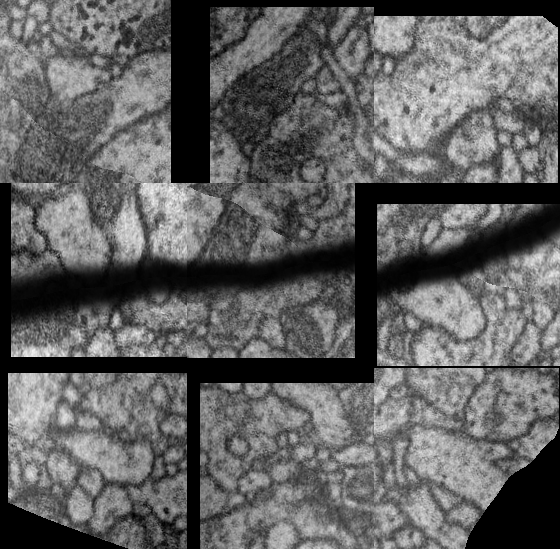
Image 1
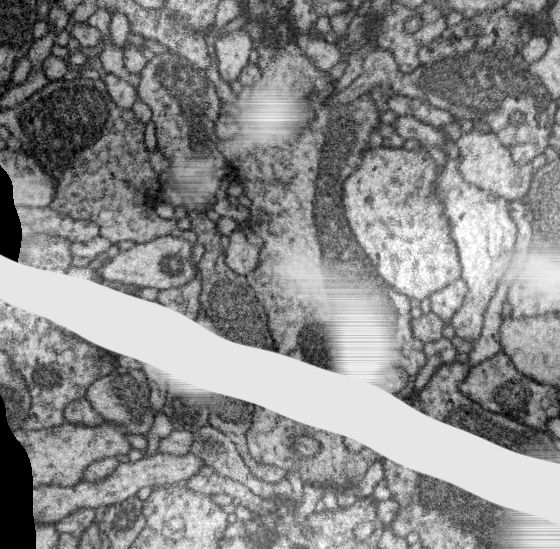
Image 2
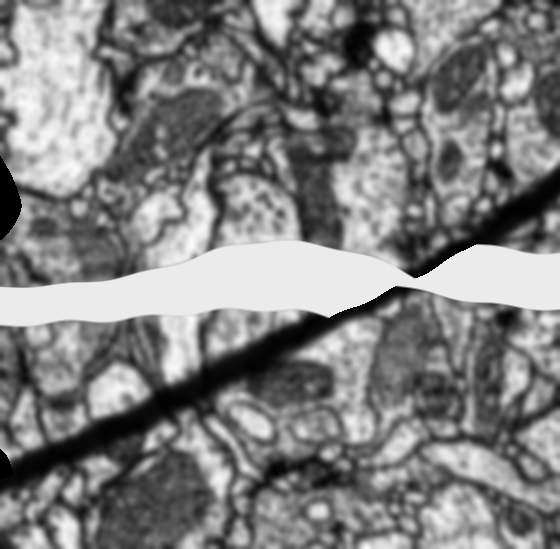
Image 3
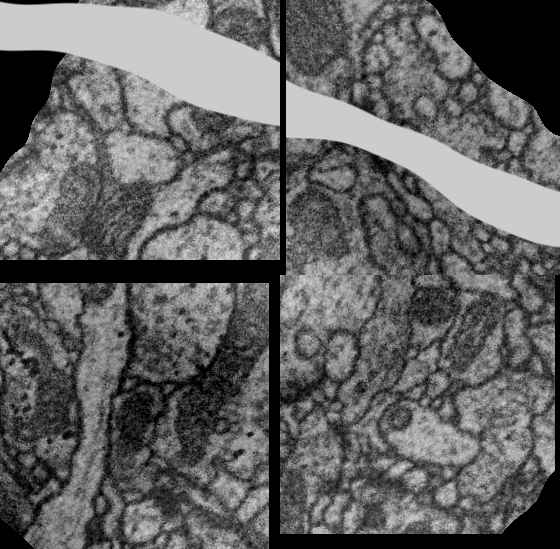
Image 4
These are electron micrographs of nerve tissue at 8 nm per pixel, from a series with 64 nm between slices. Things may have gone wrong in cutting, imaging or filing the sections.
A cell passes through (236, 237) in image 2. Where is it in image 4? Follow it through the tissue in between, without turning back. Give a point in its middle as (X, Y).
(340, 359)

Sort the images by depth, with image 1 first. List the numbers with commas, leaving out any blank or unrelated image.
1, 4, 3, 2

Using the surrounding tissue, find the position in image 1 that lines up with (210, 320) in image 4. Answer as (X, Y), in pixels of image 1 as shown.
(197, 212)

